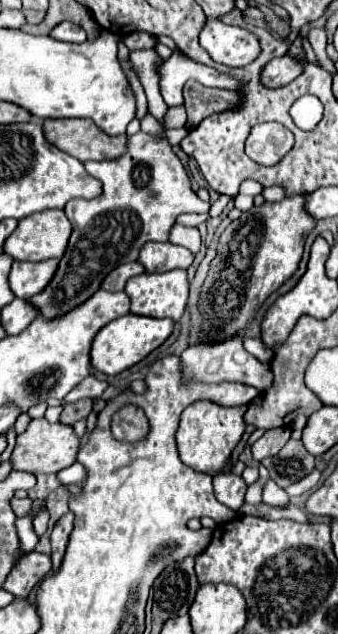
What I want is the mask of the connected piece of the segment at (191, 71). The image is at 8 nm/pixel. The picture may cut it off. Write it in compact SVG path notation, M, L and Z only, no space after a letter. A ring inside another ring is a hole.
M173 51L171 59L161 63L159 73L161 73L159 75L161 77L161 83L159 83L161 97L169 107L181 103L181 89L187 79L195 79L203 85L213 85L213 87L221 87L221 89L229 89L229 91L241 91L241 87L245 87L239 79L235 79L227 73L219 73L213 67L195 63L189 57L185 57L181 51Z

